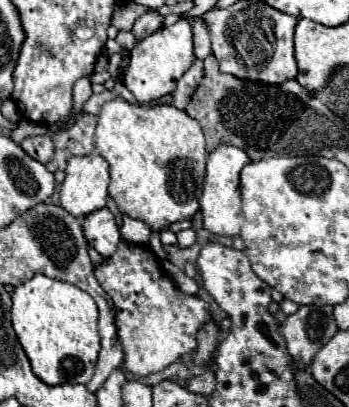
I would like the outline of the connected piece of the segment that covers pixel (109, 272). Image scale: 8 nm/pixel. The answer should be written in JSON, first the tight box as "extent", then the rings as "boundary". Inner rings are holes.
{"extent":[95,240,211,376],"boundary":[[[121,240],[115,256],[95,268],[95,278],[115,302],[117,336],[125,350],[123,368],[127,372],[135,376],[149,376],[195,350],[195,334],[199,326],[211,318],[209,304],[197,296],[183,294],[163,272],[159,260],[155,264],[151,250]]]}

